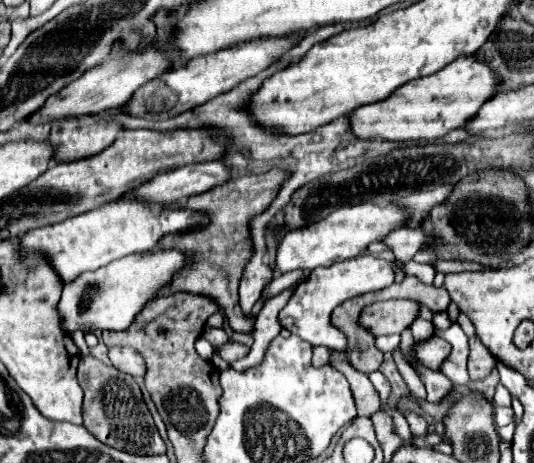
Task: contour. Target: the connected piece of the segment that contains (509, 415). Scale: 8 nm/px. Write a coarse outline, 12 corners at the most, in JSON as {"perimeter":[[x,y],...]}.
{"perimeter":[[496,408],[496,424],[506,426],[514,422],[512,408]]}

